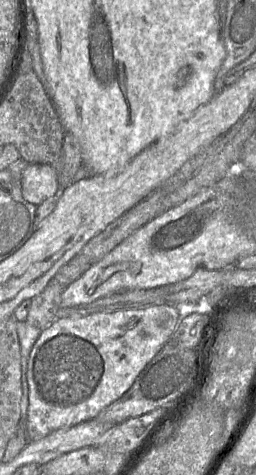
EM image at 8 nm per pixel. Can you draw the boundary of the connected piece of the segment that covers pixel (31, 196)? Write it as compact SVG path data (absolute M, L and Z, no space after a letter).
M29 163L21 178L21 191L25 200L38 206L53 197L58 190L58 173L53 164Z

